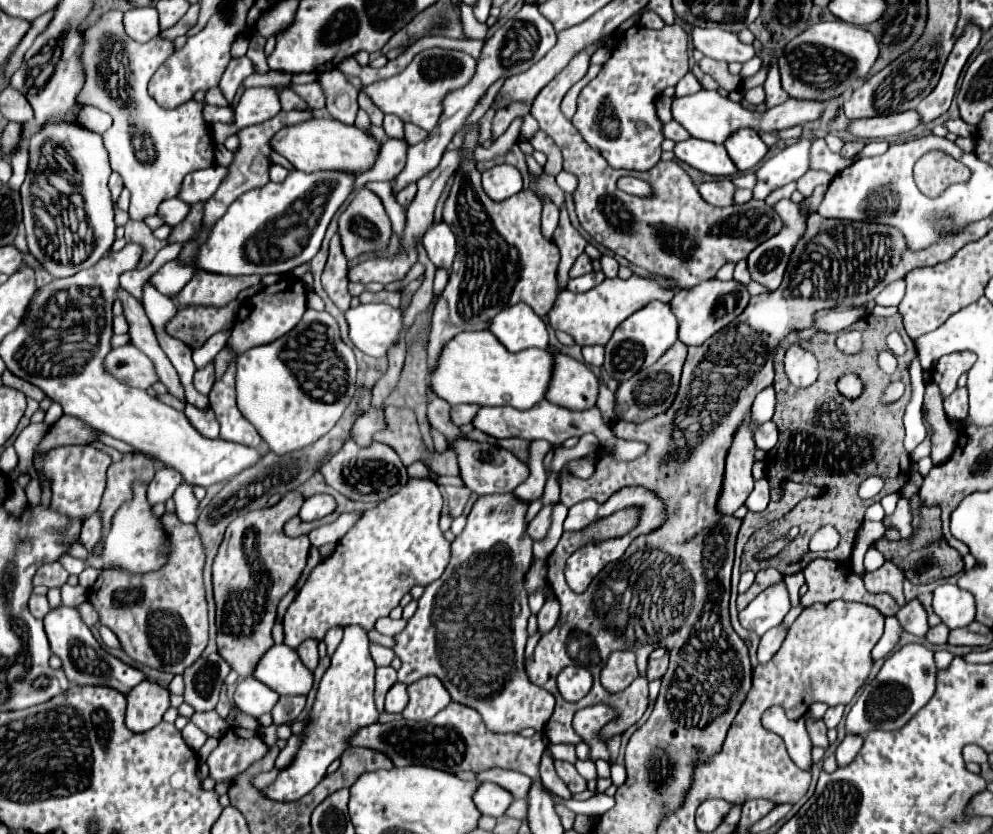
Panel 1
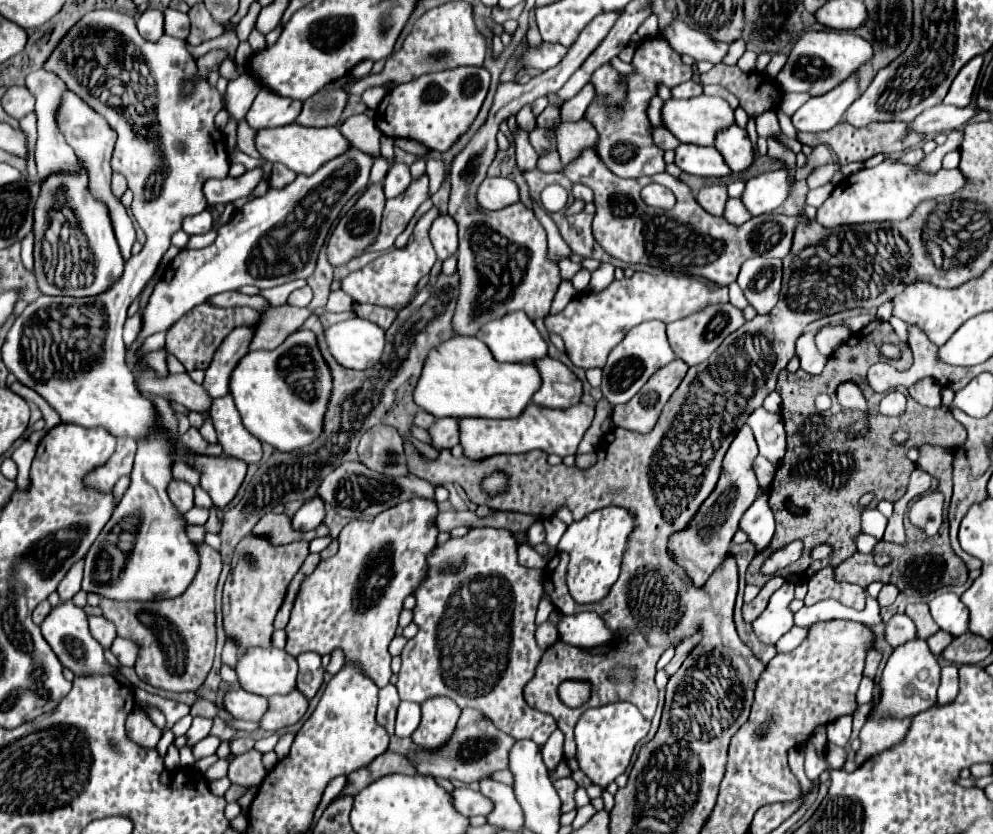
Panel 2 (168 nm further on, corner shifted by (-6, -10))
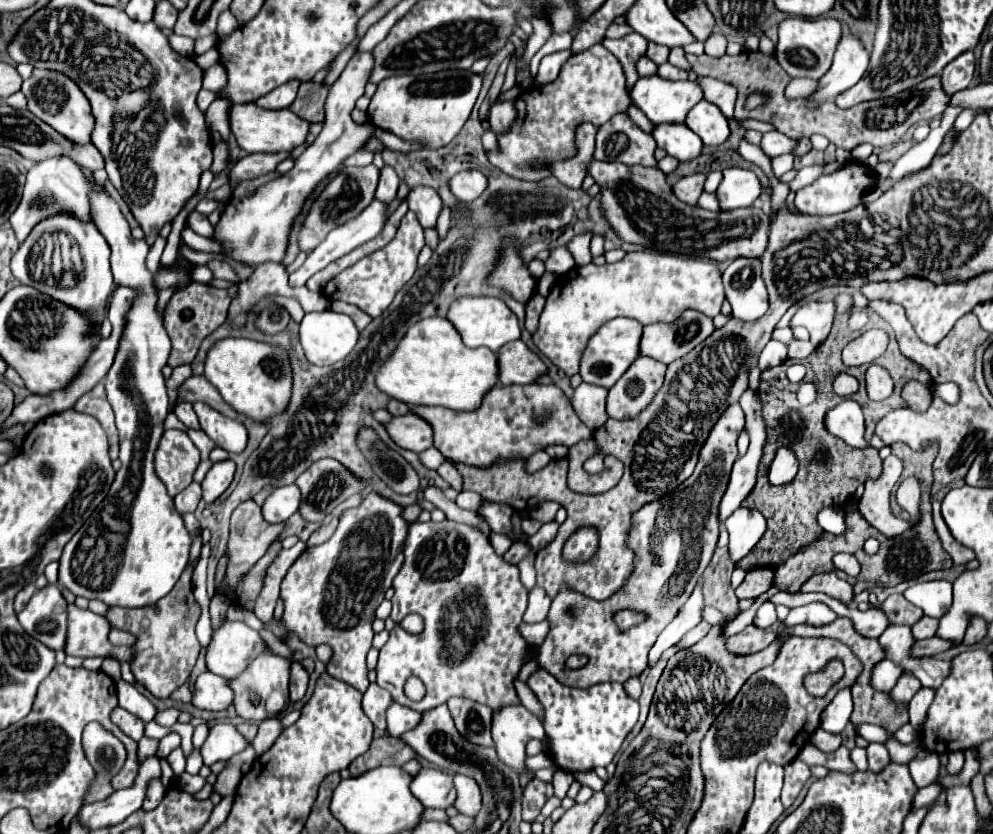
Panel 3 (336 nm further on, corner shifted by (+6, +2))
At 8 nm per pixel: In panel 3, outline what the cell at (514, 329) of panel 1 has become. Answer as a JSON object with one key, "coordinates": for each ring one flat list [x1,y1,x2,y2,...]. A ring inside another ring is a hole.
{"coordinates":[[495,296,461,298,451,304,451,308,447,312,447,320,457,328,457,332,463,338,463,344,469,348,487,346,493,352,497,352,507,342,521,338,521,326,519,326,517,316,509,310,509,306,501,298,495,298]]}

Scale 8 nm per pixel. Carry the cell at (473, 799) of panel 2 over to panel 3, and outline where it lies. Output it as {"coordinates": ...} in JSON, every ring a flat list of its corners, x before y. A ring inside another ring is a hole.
{"coordinates":[[423,768,411,782,411,792,425,808,449,808,455,802,453,774]]}

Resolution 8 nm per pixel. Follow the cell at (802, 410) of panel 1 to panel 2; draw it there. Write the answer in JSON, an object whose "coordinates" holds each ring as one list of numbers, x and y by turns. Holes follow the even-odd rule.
{"coordinates":[[875,320,867,324,859,332,853,334,845,344,841,344,827,360,825,370,819,376,809,376,807,372,799,370,795,374,787,374,785,370,779,374,777,380,777,392,783,398,781,404,781,416,785,422,785,432,787,432,787,454,781,462,781,466,775,472,775,478,771,482,771,492,769,492,769,506,773,510,775,522,777,522,777,532,775,532,775,542,763,552,757,554,747,568,747,584,763,586,763,572,761,566,763,562,777,552,779,548,787,546,793,540,803,542,803,552,801,558,787,568,783,568,779,574,791,582,791,584,803,584,807,582,805,578,813,576,817,568,821,566,839,566,845,558,849,558,855,552,853,538,861,532,861,512,863,508,859,506,859,498,867,492,873,494,873,500,869,508,875,508,879,500,893,500,901,498,907,490,909,474,915,470,915,464,905,458,905,452,915,446,923,444,937,444,937,446,947,446,955,448,961,446,967,438,967,432,961,430,961,438,953,438,957,430,957,422,949,414,949,408,925,408,919,406,915,400,907,400,907,410,901,416,887,418,887,416,877,416,877,392,873,392,867,386,865,374,867,370,877,362,877,350,881,344,893,342,899,344,903,350,903,358,899,362,893,362,895,368,909,368,911,352,907,346,901,344,889,322],[841,382,855,382,861,392,865,394,865,400,869,404,869,424,871,424,871,436,867,438,847,438,845,428,847,424,855,422,861,418,861,414,845,414,845,410,837,404,835,390],[817,392,827,392,833,398,833,408,825,414,815,410,815,396],[897,428,907,428,909,430,909,442,905,446,893,446,891,434],[787,500,797,506,797,512,789,512],[819,544,829,544,833,548,831,556,827,560,815,562,811,558,811,550]]}

